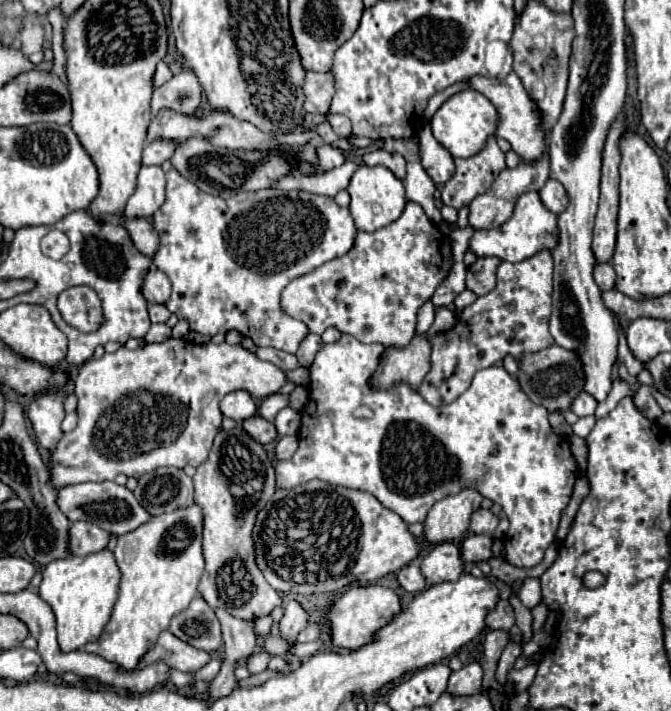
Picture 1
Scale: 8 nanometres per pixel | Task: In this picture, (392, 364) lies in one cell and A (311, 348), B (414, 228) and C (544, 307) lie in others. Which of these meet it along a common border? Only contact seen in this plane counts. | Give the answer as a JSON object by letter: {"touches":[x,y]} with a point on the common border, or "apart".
{"A":"apart","B":{"touches":[401,347]},"C":{"touches":[429,360]}}

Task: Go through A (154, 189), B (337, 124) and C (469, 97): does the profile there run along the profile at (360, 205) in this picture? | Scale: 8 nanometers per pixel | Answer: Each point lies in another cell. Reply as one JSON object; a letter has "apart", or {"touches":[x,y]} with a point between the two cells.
{"A":"apart","B":"apart","C":"apart"}

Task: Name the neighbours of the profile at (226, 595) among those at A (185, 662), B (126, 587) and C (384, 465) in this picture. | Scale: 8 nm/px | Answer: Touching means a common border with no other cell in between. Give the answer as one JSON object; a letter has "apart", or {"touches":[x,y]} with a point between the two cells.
{"A":"apart","B":{"touches":[201,545]},"C":{"touches":[274,474]}}

